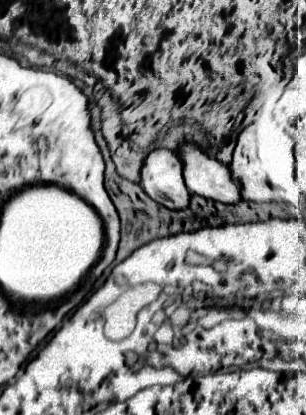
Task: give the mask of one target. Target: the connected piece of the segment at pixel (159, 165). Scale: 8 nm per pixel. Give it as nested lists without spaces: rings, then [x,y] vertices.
[[[152,150],[140,172],[142,190],[158,204],[180,210],[188,206],[190,192],[182,178],[182,162],[172,150]]]

